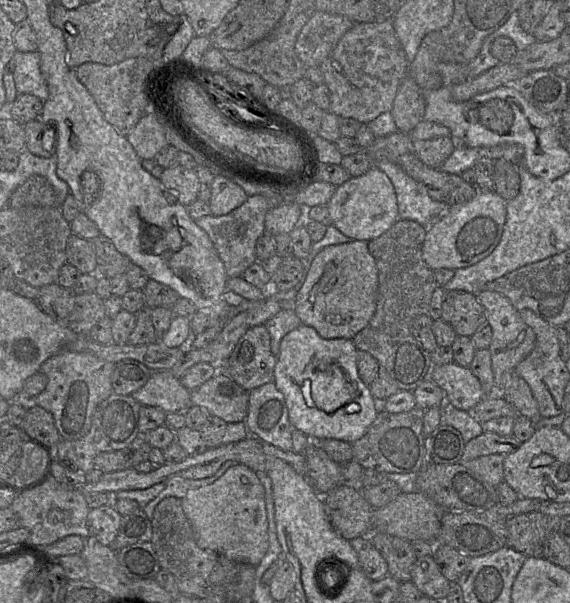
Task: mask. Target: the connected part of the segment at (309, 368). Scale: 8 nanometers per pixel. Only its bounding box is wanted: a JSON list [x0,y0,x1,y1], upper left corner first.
[273,324,376,444]

